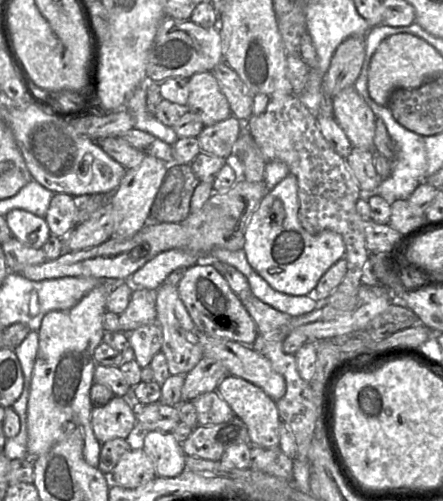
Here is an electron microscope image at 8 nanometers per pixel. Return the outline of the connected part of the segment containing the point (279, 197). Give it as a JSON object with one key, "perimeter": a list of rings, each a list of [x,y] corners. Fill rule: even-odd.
{"perimeter":[[[288,173],[262,198],[251,214],[244,234],[243,250],[250,266],[276,291],[308,295],[325,272],[345,256],[345,244],[340,234],[322,230],[311,234],[303,228],[298,217],[298,181]]]}

